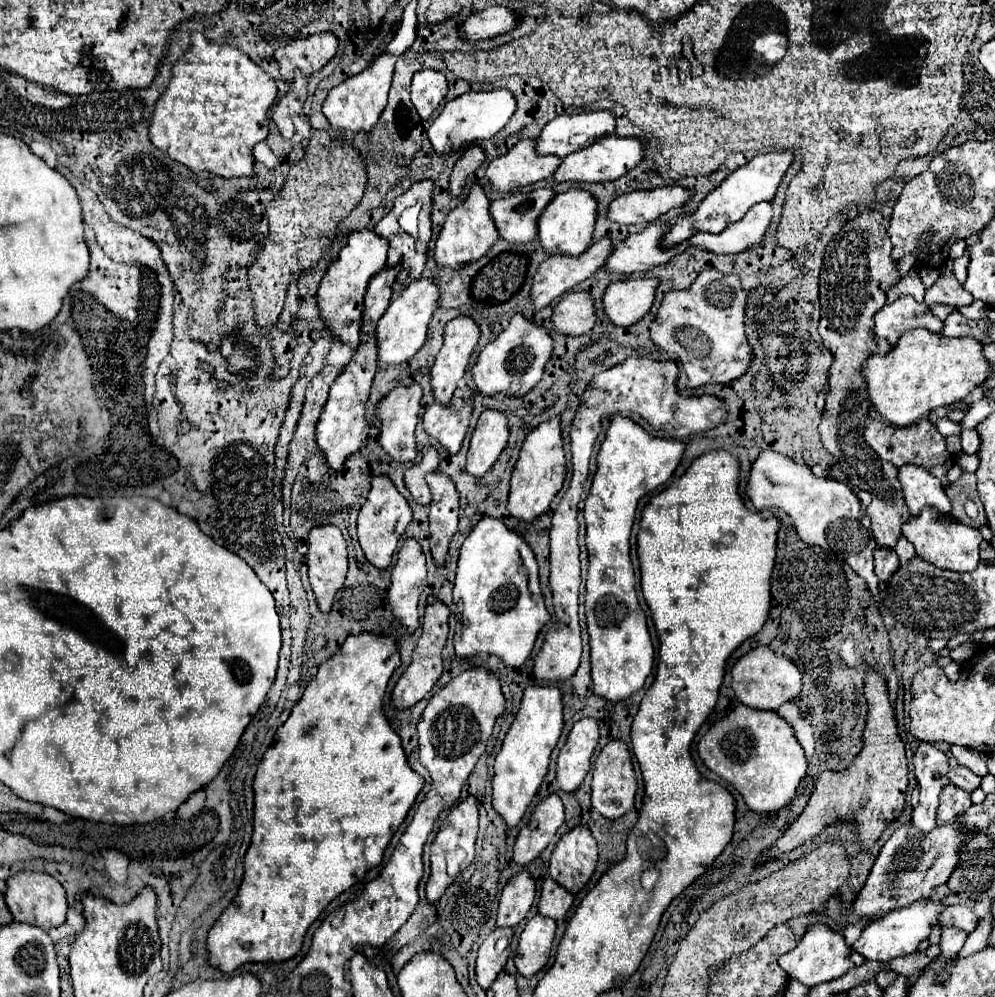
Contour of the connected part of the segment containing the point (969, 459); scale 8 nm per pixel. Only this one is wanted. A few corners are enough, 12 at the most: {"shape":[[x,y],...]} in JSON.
{"shape":[[956,455],[956,465],[966,473],[974,473],[978,467],[976,455]]}

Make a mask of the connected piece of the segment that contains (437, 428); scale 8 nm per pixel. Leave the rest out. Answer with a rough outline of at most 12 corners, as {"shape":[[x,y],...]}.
{"shape":[[460,385],[450,407],[430,405],[424,431],[450,455],[462,447],[472,391]]}

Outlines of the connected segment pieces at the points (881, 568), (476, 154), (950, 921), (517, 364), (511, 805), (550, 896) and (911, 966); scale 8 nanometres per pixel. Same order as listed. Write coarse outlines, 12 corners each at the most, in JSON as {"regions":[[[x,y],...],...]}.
{"regions":[[[890,547],[874,549],[874,573],[888,581],[898,565]],[[472,145],[456,161],[450,195],[460,195],[464,179],[482,165],[484,153]],[[948,905],[940,913],[942,927],[972,933],[976,913],[964,905]],[[518,313],[472,367],[484,397],[524,397],[552,339]],[[526,687],[496,755],[492,807],[512,829],[562,733],[558,687]],[[546,879],[538,913],[562,919],[572,907],[572,893]],[[940,945],[896,957],[884,963],[900,975],[918,975],[936,955]]]}

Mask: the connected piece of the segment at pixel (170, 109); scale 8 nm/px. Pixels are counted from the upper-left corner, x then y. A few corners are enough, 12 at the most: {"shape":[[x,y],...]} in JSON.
{"shape":[[190,33],[150,141],[192,173],[252,175],[274,79]]}

